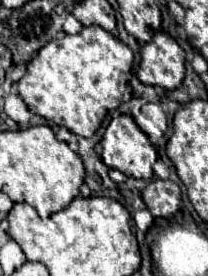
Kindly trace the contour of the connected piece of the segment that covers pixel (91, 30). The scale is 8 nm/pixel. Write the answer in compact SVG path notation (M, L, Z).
M90 25L84 27L78 35L66 35L44 45L38 55L28 63L26 77L18 81L18 93L32 113L54 121L56 125L62 125L76 135L92 137L108 111L114 111L125 99L129 101L132 98L132 89L127 81L133 77L132 59L134 55L128 45L124 45L120 39L112 37L98 25Z

